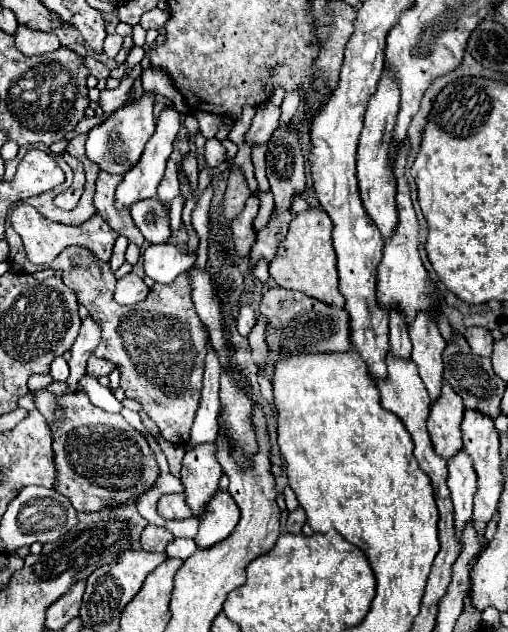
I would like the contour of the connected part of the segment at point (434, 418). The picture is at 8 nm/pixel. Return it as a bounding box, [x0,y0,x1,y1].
[428,382,462,460]

